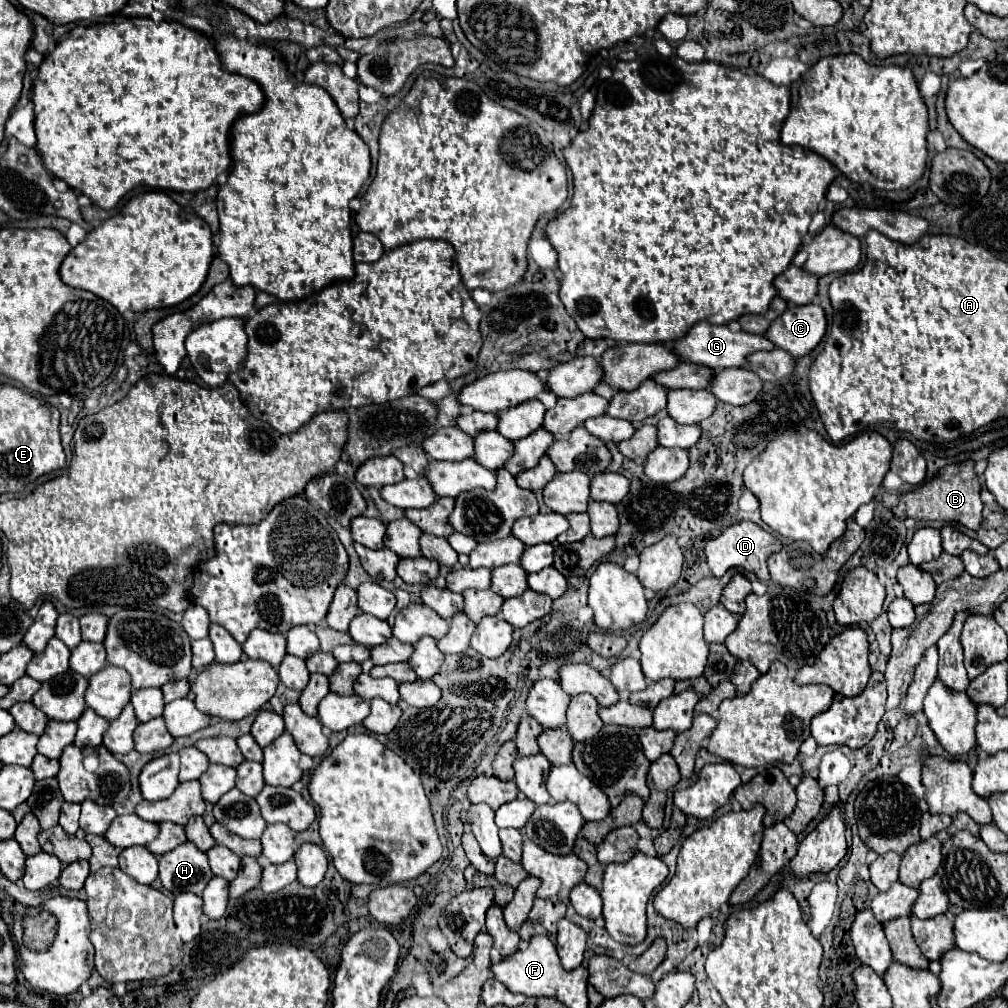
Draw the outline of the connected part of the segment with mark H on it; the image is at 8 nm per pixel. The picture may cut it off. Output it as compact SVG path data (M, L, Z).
M182 843L166 855L160 855L158 865L158 879L174 895L184 891L202 895L208 879L212 877L206 853L198 851L192 843Z

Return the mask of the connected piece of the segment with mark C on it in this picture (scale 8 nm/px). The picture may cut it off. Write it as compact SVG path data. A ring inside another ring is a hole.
M820 305L792 307L776 317L764 337L768 337L776 347L788 351L792 357L808 355L826 333L826 317Z

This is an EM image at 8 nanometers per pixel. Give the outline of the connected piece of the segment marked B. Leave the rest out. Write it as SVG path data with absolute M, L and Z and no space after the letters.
M964 461L956 465L946 465L938 471L938 475L916 487L914 491L902 493L898 497L898 505L892 507L898 519L918 519L918 521L956 521L966 525L968 529L978 529L982 523L982 501L980 501L980 479L974 473L974 461Z

